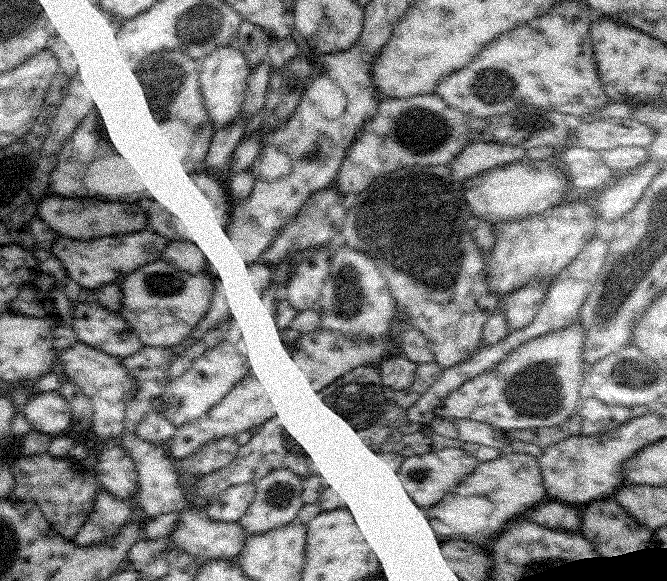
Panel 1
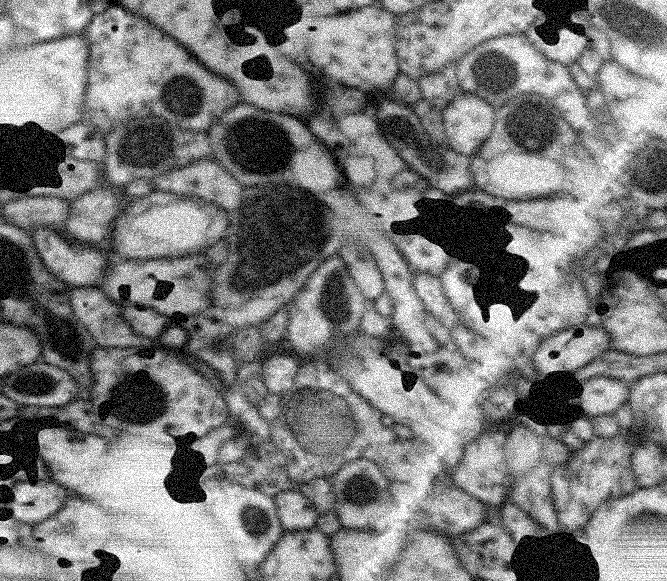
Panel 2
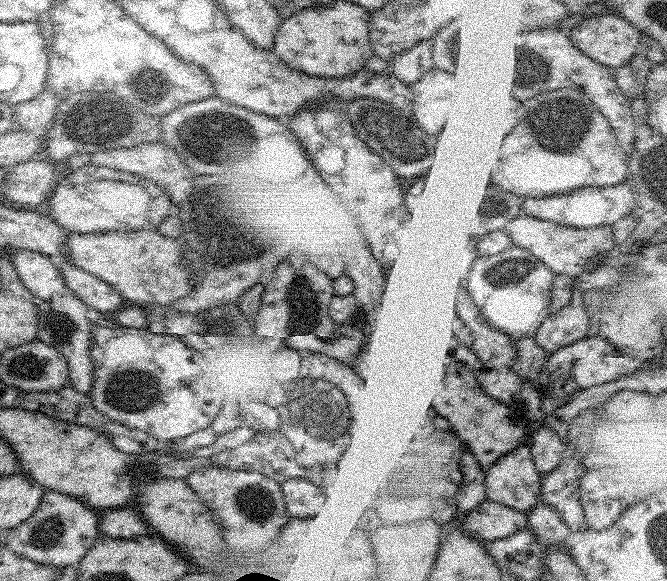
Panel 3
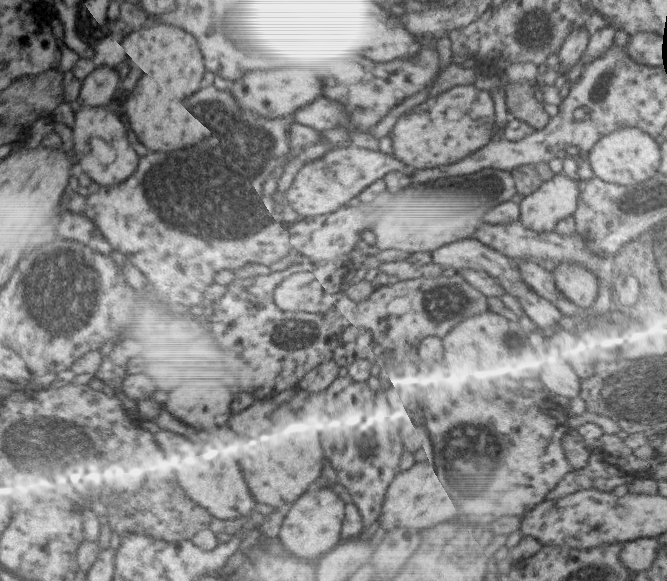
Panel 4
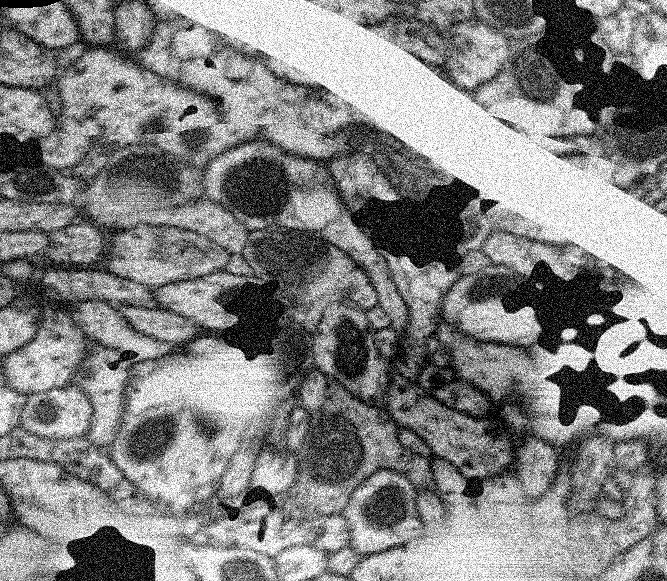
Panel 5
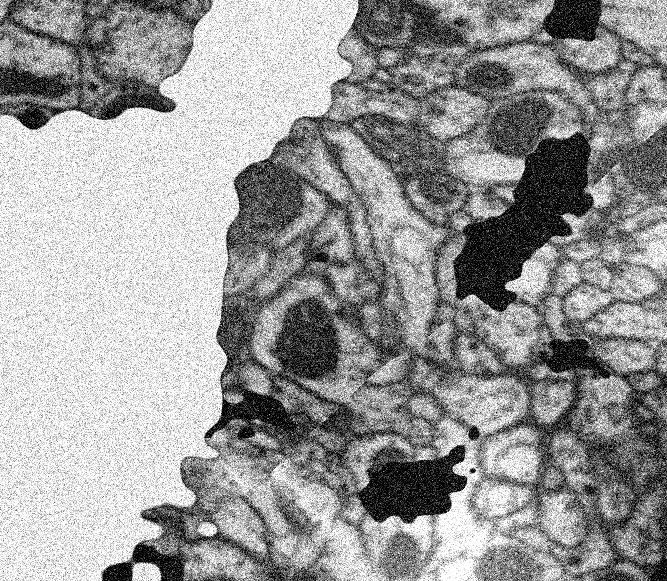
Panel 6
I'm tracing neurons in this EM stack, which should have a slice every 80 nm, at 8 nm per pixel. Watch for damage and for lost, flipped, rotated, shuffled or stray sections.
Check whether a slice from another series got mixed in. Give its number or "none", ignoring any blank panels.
4

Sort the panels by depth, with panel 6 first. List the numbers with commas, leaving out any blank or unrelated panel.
6, 5, 3, 2, 1

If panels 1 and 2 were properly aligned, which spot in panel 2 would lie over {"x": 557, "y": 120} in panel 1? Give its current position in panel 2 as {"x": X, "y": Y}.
{"x": 122, "y": 149}

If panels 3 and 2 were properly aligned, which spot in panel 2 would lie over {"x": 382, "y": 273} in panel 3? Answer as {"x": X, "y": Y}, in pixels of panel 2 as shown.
{"x": 419, "y": 293}

